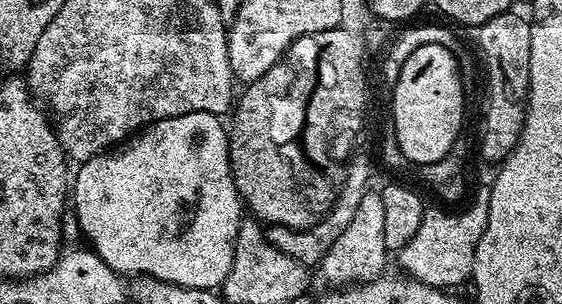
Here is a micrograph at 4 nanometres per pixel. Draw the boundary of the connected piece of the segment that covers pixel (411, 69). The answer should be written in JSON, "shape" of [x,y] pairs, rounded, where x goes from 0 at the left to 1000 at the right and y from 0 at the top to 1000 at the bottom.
{"shape":[[[756,145],[728,184],[714,224],[703,283],[694,299],[696,375],[692,375],[692,395],[703,411],[706,474],[724,516],[726,536],[740,533],[747,553],[758,553],[785,526],[788,507],[799,503],[819,464],[817,424],[824,414],[824,286],[827,266],[817,243],[815,197],[785,145]]]}

